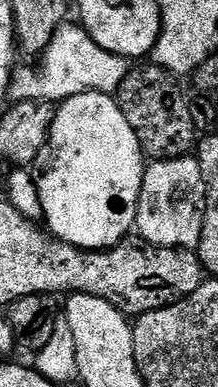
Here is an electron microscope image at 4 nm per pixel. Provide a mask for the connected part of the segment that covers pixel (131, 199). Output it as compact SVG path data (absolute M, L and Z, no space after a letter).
M84 92L58 103L53 128L33 166L37 171L35 183L41 196L46 229L58 241L77 246L80 250L108 251L132 233L137 200L141 196L145 155L137 140L137 132L129 128L129 120L125 120L118 101L112 95Z

